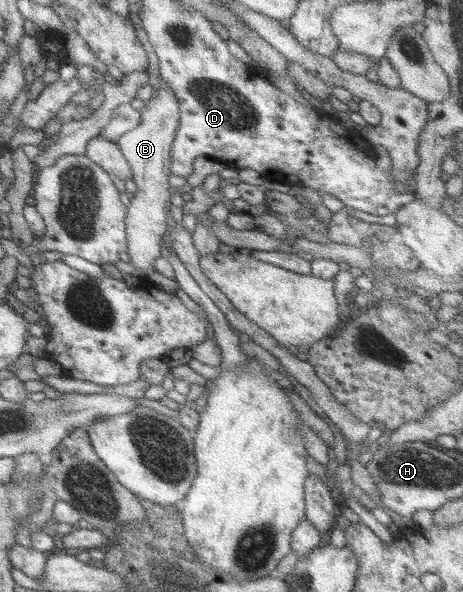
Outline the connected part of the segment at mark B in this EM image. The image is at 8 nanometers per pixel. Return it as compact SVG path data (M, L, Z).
M170 86L154 88L154 97L146 102L140 110L140 123L134 130L124 133L114 142L124 161L132 171L131 180L136 187L132 199L125 207L125 243L123 257L139 269L142 276L151 271L156 257L160 257L161 236L166 229L168 201L173 195L167 178L170 165L170 145L175 137L179 121L178 101Z

